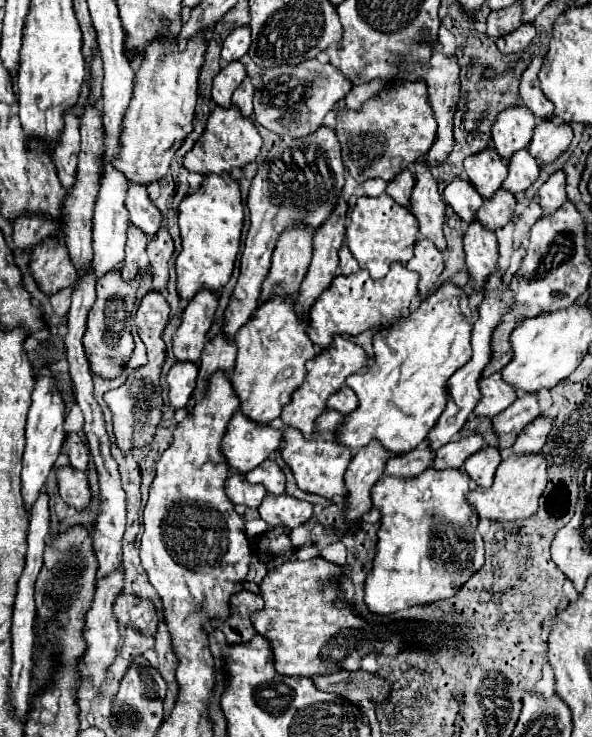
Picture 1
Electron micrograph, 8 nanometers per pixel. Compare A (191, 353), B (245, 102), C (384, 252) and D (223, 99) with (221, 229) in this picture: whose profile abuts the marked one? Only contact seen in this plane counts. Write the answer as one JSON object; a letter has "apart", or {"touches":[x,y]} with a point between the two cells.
{"A":{"touches":[201,291]},"B":"apart","C":"apart","D":"apart"}

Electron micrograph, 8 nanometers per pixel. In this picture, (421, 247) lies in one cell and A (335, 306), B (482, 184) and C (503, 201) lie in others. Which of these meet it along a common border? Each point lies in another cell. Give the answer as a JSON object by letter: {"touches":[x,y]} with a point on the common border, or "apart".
{"A":{"touches":[417,274]},"B":"apart","C":"apart"}

